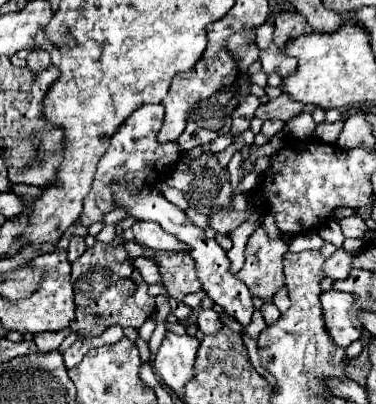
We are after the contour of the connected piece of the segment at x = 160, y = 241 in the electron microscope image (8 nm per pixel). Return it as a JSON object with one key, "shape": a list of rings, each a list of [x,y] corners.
{"shape":[[[137,220],[133,224],[133,234],[135,234],[135,242],[139,242],[141,246],[147,246],[147,248],[153,248],[153,250],[169,250],[169,252],[187,250],[187,246],[181,240],[177,240],[175,236],[165,232],[155,222]]]}

